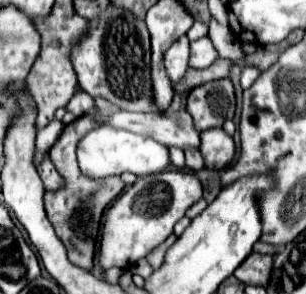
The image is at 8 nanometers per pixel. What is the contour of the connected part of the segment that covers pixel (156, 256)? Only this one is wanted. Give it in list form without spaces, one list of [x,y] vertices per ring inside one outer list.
[[[171,235],[171,237],[167,237],[157,249],[153,249],[153,251],[147,255],[147,261],[153,265],[153,269],[159,269],[159,267],[165,263],[165,253],[167,253],[167,249],[169,249],[175,241],[177,241],[177,235]]]

